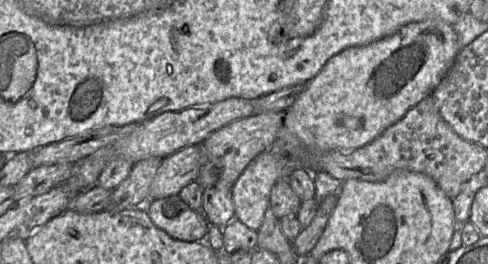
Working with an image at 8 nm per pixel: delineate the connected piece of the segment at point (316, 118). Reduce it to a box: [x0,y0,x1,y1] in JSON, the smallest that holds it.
[231,19,460,231]

